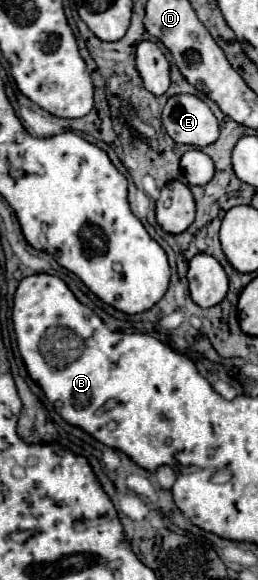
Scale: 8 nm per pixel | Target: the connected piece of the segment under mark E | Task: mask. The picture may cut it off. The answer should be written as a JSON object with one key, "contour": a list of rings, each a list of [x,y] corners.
{"contour":[[[174,95],[162,111],[166,133],[176,143],[206,147],[220,135],[218,119],[196,95]]]}

